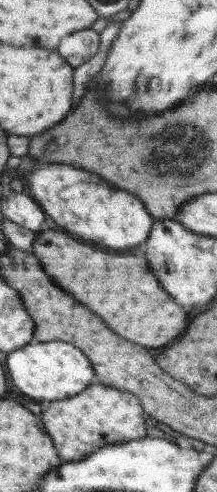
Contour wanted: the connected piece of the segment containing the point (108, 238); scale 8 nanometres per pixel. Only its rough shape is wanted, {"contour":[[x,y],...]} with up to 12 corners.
{"contour":[[71,164],[25,179],[43,211],[85,241],[147,241],[153,217],[131,193]]}

